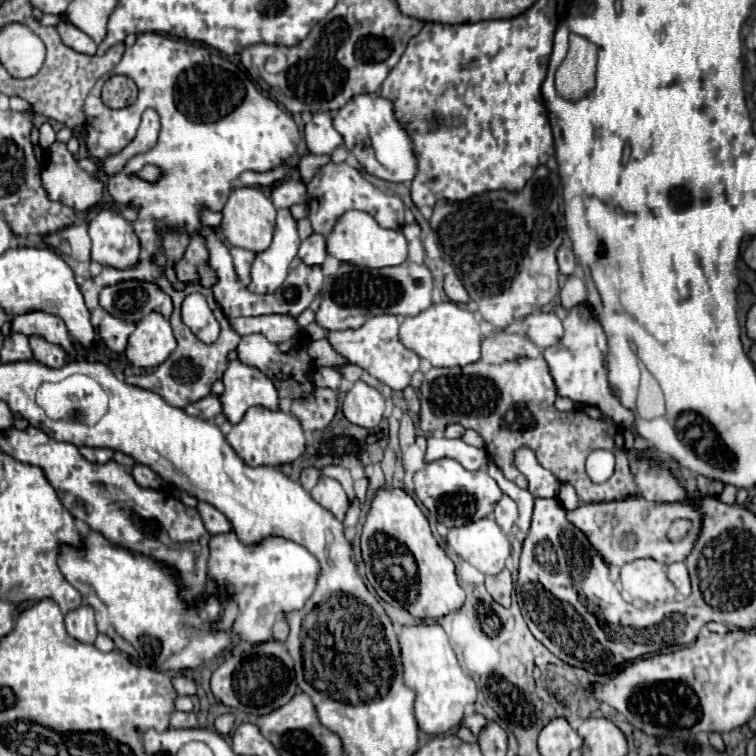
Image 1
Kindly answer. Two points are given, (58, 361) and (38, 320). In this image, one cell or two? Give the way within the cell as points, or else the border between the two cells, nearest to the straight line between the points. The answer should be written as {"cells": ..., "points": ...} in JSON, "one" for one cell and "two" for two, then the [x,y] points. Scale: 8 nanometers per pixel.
{"cells":"two","points":[[29,336],[39,335],[50,343],[60,345],[64,351],[67,351],[67,354],[71,355]]}

